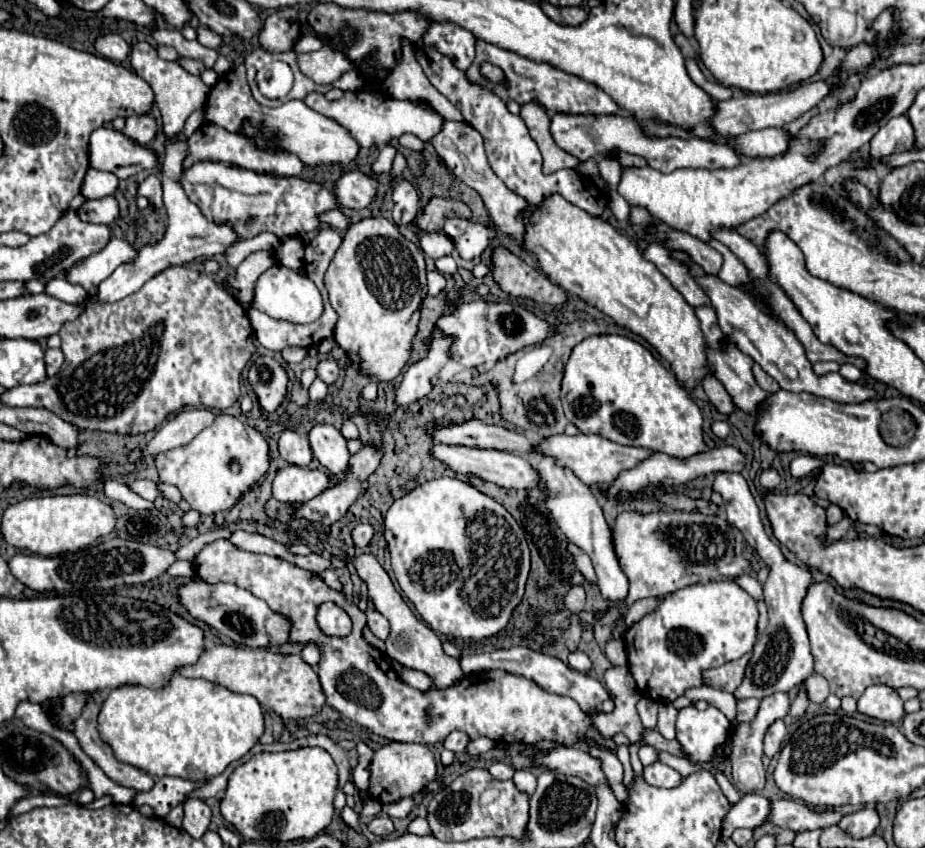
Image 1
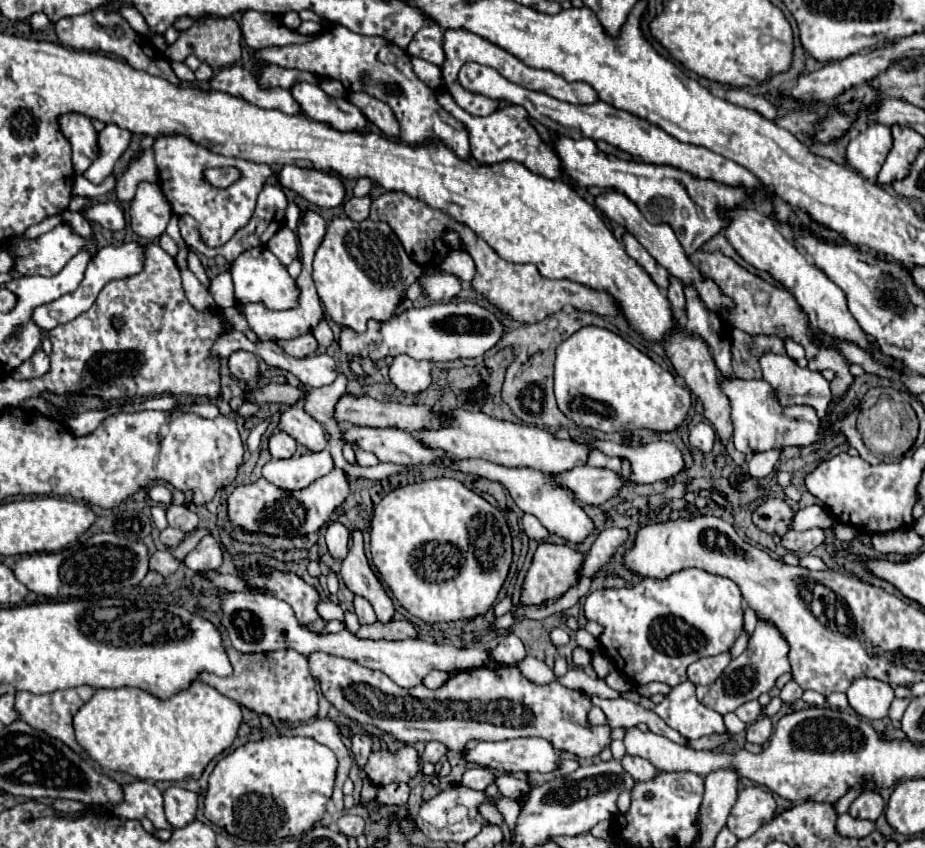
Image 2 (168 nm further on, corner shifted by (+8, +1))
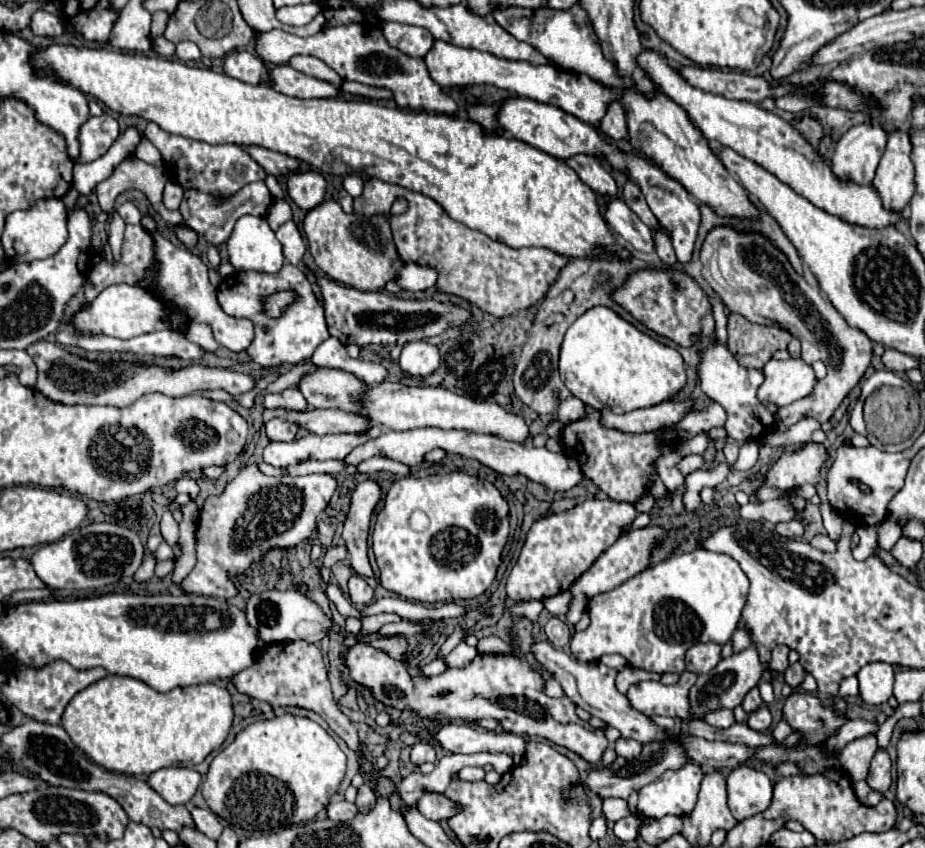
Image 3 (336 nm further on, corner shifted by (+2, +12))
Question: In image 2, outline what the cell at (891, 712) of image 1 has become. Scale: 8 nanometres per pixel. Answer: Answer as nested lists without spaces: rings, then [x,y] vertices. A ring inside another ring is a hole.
[[[874,678],[854,680],[846,694],[850,706],[868,720],[886,718],[890,702],[894,700],[894,690],[886,682]]]

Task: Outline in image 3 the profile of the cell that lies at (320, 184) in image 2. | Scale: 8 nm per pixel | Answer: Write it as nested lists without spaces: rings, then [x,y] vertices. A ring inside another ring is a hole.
[[[256,145],[246,147],[246,151],[252,155],[254,161],[258,161],[266,169],[268,175],[280,177],[280,175],[290,175],[290,173],[300,171],[300,161],[290,157],[290,155],[270,151],[270,149],[264,149],[264,147],[256,147]]]

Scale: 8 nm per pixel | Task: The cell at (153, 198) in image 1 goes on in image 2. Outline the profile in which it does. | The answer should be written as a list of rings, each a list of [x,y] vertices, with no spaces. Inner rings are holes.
[[[140,184],[130,208],[130,228],[144,240],[156,240],[168,226],[172,208],[158,184]]]

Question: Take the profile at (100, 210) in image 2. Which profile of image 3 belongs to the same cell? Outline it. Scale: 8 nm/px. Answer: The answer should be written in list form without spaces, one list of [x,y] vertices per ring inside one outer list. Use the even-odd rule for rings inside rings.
[[[124,201],[116,211],[118,211],[120,217],[124,219],[124,223],[134,223],[134,225],[138,225],[140,219],[142,219],[142,213],[140,213],[140,211],[136,209],[136,205],[130,203],[130,201]]]

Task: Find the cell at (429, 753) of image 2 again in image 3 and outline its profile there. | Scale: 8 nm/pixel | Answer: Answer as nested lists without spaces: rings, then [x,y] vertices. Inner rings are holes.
[[[420,741],[420,743],[416,743],[416,745],[412,747],[410,759],[412,759],[414,765],[422,765],[422,763],[426,763],[426,761],[432,761],[432,763],[434,763],[434,761],[436,761],[436,751],[434,751],[434,747],[432,747],[430,743]]]

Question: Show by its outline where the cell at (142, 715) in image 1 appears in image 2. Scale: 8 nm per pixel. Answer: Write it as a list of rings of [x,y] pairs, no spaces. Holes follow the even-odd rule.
[[[200,680],[170,700],[160,700],[140,688],[96,690],[74,714],[76,742],[96,764],[150,782],[198,780],[208,762],[230,748],[240,724],[240,704]]]

